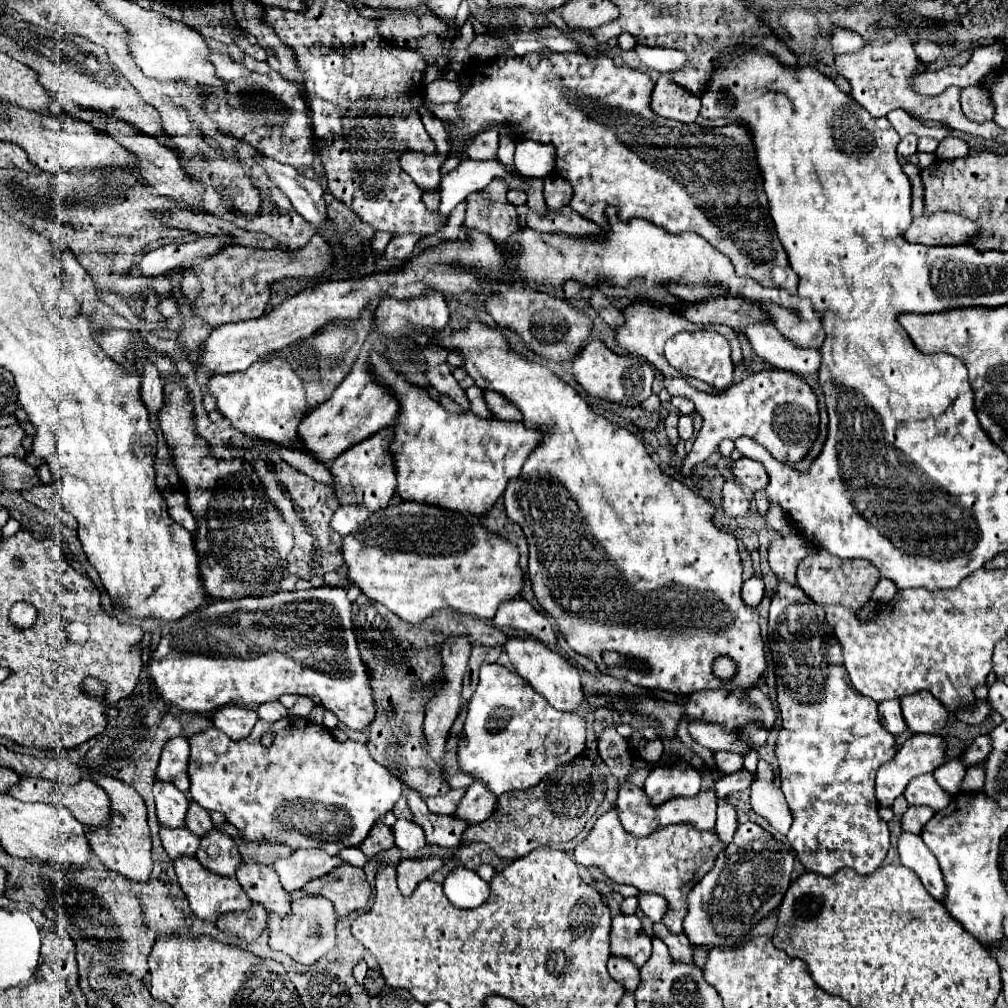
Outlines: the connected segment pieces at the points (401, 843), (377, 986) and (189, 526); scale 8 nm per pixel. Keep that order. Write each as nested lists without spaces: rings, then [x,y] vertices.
[[[398,820],[394,824],[394,844],[408,856],[414,856],[418,850],[422,850],[426,846],[426,838],[424,838],[424,830],[410,822],[410,820]]]
[[[368,970],[368,976],[366,976],[366,982],[364,982],[364,988],[370,992],[370,994],[378,994],[382,988],[386,986],[380,970]]]
[[[177,505],[168,508],[170,517],[178,523],[181,523],[186,530],[190,530],[192,534],[196,534],[196,524],[194,524],[194,516],[190,514],[190,510],[186,505]]]

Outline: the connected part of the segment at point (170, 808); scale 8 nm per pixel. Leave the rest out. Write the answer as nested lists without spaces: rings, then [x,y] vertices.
[[[156,780],[154,782],[154,800],[156,800],[156,816],[162,826],[184,826],[188,798],[170,782]]]

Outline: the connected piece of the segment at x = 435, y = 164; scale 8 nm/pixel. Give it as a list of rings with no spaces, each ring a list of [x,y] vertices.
[[[404,152],[402,168],[414,178],[422,190],[436,190],[440,184],[440,166],[446,160],[442,154],[422,154],[422,152]]]

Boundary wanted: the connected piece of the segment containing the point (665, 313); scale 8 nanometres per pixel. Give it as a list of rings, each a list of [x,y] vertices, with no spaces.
[[[632,304],[626,308],[626,324],[620,326],[616,330],[616,342],[618,346],[622,346],[624,350],[628,350],[630,354],[642,356],[644,360],[648,360],[650,364],[654,364],[660,374],[670,376],[670,378],[678,378],[680,374],[666,362],[664,354],[662,354],[662,346],[668,338],[672,338],[682,326],[676,324],[676,316],[670,312],[670,306],[648,306],[648,304]]]

